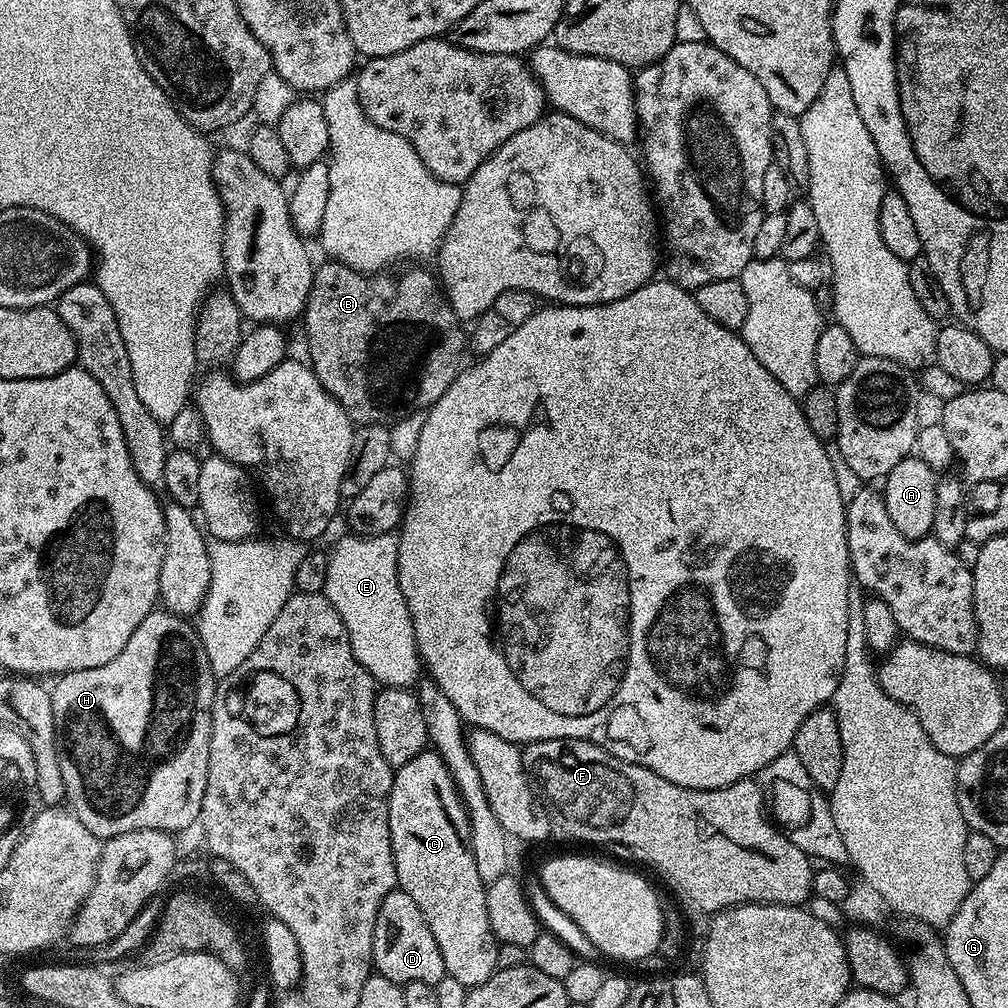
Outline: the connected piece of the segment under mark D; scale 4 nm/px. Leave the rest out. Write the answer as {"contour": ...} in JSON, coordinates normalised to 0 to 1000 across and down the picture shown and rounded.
{"contour":[[[394,883],[379,891],[379,899],[375,899],[375,911],[371,911],[369,958],[376,967],[398,978],[407,974],[433,977],[441,968],[435,935],[431,935],[431,927],[427,927],[427,919],[407,887]]]}

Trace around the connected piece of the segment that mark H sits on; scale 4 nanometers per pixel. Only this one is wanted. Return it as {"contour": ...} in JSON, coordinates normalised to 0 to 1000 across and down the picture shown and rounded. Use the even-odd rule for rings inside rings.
{"contour":[[[152,605],[148,611],[141,613],[137,625],[129,629],[129,637],[121,641],[121,649],[117,649],[117,653],[109,653],[105,661],[93,661],[89,665],[73,665],[57,670],[55,675],[56,680],[51,680],[50,686],[54,700],[56,737],[60,744],[63,789],[66,801],[71,809],[78,812],[81,819],[85,819],[89,827],[106,831],[125,827],[129,823],[161,823],[178,827],[182,821],[187,821],[189,817],[193,818],[197,814],[200,792],[204,788],[208,732],[210,731],[210,704],[214,697],[216,678],[216,673],[210,668],[208,653],[204,653],[204,645],[200,641],[193,618],[189,614],[175,611],[166,605]]]}

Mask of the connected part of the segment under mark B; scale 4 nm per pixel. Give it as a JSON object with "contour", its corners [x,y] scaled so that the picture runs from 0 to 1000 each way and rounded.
{"contour":[[[325,256],[322,259],[322,262],[314,261],[313,263],[308,292],[302,305],[300,322],[302,321],[302,333],[306,336],[305,360],[312,367],[315,379],[319,379],[321,386],[337,400],[339,407],[343,407],[343,411],[349,417],[350,422],[356,423],[349,430],[347,458],[343,462],[343,470],[339,474],[339,482],[337,483],[338,493],[347,494],[359,487],[367,479],[367,474],[371,474],[371,470],[375,470],[375,466],[386,463],[388,456],[385,455],[389,452],[389,433],[377,421],[385,421],[388,417],[401,417],[408,409],[418,408],[417,410],[420,410],[428,405],[430,401],[433,401],[435,395],[438,395],[438,391],[442,391],[446,379],[450,379],[452,372],[458,368],[456,356],[460,353],[460,345],[462,349],[462,329],[456,326],[459,325],[458,318],[453,315],[448,305],[444,303],[444,296],[438,287],[437,279],[428,269],[425,271],[421,266],[413,266],[417,264],[401,264],[398,265],[401,266],[398,270],[386,269],[384,272],[362,272],[351,269],[347,264],[337,261],[336,258]]]}

